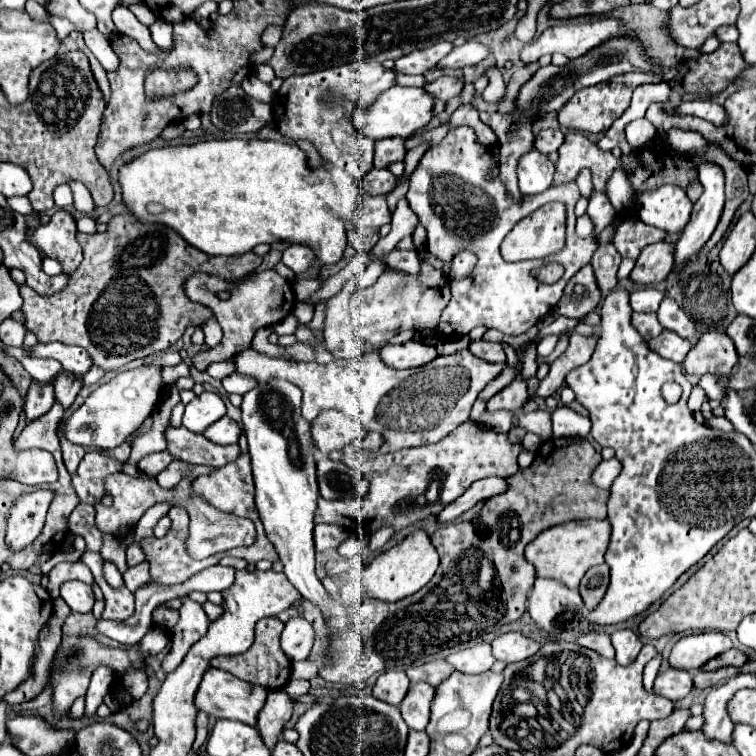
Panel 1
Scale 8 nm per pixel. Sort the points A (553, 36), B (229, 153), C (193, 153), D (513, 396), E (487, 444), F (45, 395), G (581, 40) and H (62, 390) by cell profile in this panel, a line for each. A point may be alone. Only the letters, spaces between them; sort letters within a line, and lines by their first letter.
A G
B C
D
E
F
H

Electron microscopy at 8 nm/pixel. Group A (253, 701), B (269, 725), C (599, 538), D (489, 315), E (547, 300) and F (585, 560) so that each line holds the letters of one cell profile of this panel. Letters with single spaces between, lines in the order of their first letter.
A
B
C F
D E

